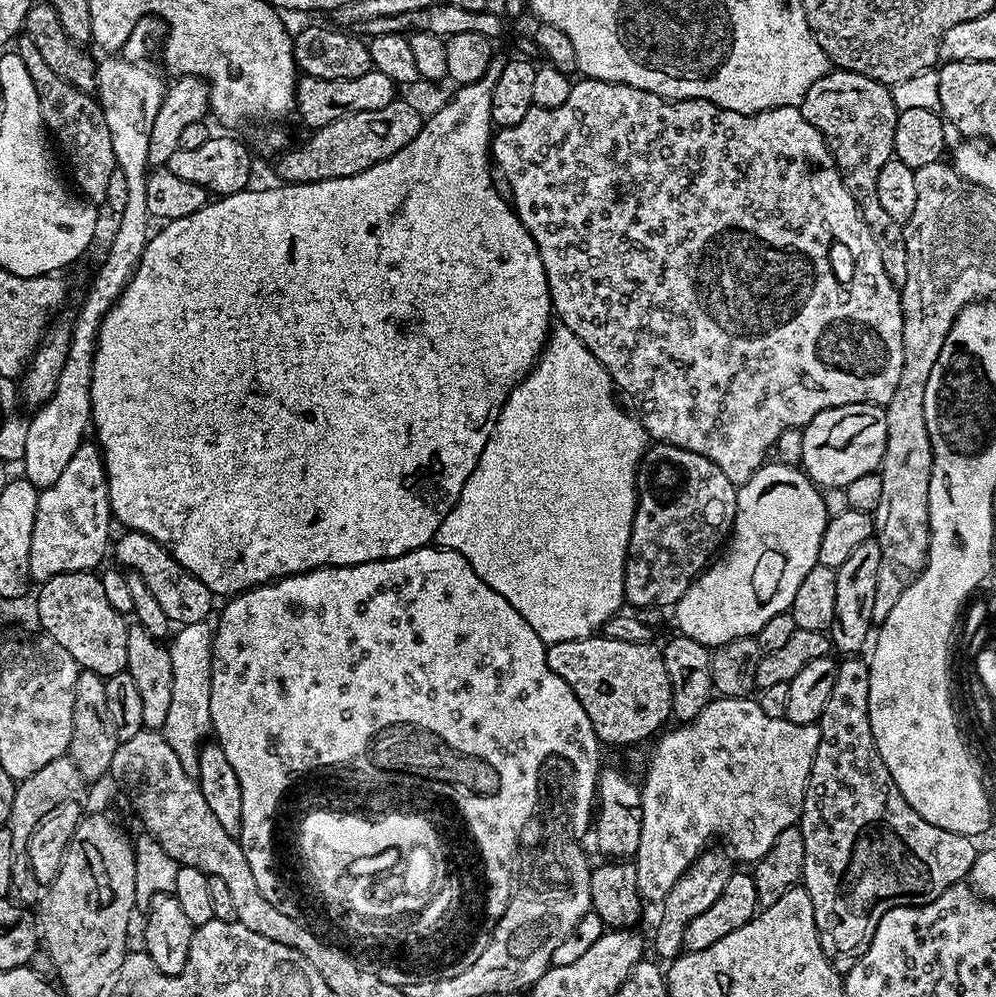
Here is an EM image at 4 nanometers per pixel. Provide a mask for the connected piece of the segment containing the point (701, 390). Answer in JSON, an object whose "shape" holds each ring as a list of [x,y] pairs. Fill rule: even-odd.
{"shape":[[[580,78],[575,81],[570,90],[570,96],[562,106],[544,109],[533,106],[530,114],[518,122],[513,128],[501,128],[490,141],[490,156],[495,164],[502,166],[510,178],[511,188],[514,190],[512,204],[517,216],[526,226],[530,238],[538,246],[538,254],[542,258],[542,266],[546,270],[546,282],[552,295],[552,310],[558,317],[559,323],[570,329],[580,339],[582,346],[602,362],[602,366],[610,374],[613,385],[621,393],[628,395],[633,404],[635,415],[640,425],[653,441],[673,444],[679,448],[690,450],[694,454],[702,454],[702,458],[710,458],[726,478],[737,486],[744,484],[760,468],[764,467],[770,453],[775,449],[778,434],[787,428],[803,429],[822,410],[830,410],[847,404],[879,404],[886,406],[890,398],[894,398],[894,390],[898,390],[898,377],[902,374],[902,306],[900,305],[901,289],[882,270],[882,254],[878,254],[878,245],[874,243],[874,234],[866,226],[860,213],[860,207],[855,198],[846,190],[840,172],[836,168],[834,158],[828,149],[828,143],[822,138],[806,118],[802,118],[799,107],[771,108],[765,112],[755,112],[752,116],[743,116],[734,110],[720,108],[711,104],[709,100],[667,100],[664,96],[650,94],[646,90],[638,90],[634,86],[615,84],[605,80],[590,80]]]}

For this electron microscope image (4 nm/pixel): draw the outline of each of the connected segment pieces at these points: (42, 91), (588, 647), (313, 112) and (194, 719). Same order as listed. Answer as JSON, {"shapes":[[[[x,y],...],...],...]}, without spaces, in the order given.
{"shapes":[[[[21,35],[18,40],[18,51],[22,62],[26,62],[26,71],[34,81],[34,90],[38,90],[38,106],[42,106],[44,126],[51,139],[60,143],[68,164],[72,167],[71,179],[76,179],[75,187],[93,205],[104,204],[106,189],[110,186],[110,174],[114,174],[116,159],[114,158],[114,142],[110,142],[110,126],[106,126],[106,118],[100,109],[100,101],[95,95],[70,86],[42,58],[38,46],[30,42],[30,38]]],[[[603,634],[547,645],[550,670],[554,670],[570,690],[574,690],[574,698],[582,702],[582,710],[586,710],[586,718],[590,718],[590,726],[594,726],[594,734],[601,745],[634,744],[647,736],[655,737],[665,727],[663,724],[670,720],[672,687],[666,674],[663,651],[654,645],[652,642],[618,642]]],[[[370,71],[362,74],[362,78],[314,78],[301,75],[296,82],[295,115],[300,115],[302,123],[308,130],[326,126],[330,122],[338,122],[346,114],[358,114],[362,110],[382,110],[382,106],[390,106],[398,98],[398,85],[386,74]]],[[[209,621],[181,625],[169,639],[168,653],[173,666],[173,691],[169,713],[160,731],[182,763],[182,768],[193,776],[198,773],[198,758],[205,740],[211,733],[210,682],[212,681],[213,625]]]]}

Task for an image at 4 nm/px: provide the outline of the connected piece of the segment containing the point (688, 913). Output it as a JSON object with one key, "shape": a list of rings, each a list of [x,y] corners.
{"shape":[[[724,850],[712,851],[701,852],[696,857],[695,864],[680,877],[680,880],[664,896],[662,901],[664,909],[660,912],[660,921],[656,924],[656,933],[653,934],[652,940],[650,936],[651,951],[653,948],[657,952],[655,955],[661,961],[671,962],[684,952],[686,926],[690,926],[690,922],[694,922],[694,918],[698,918],[698,914],[702,914],[709,906],[714,906],[714,902],[718,902],[718,894],[722,894],[726,882],[730,882],[734,871],[733,857]]]}

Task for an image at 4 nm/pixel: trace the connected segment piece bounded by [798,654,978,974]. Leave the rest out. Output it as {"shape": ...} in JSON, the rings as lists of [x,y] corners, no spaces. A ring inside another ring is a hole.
{"shape":[[[852,654],[838,663],[838,678],[830,702],[826,702],[826,710],[822,710],[818,721],[820,745],[814,754],[798,821],[806,842],[802,887],[810,894],[810,902],[814,902],[814,918],[826,958],[841,974],[852,969],[854,962],[866,954],[886,910],[934,902],[938,894],[961,883],[971,873],[978,851],[973,837],[954,834],[942,830],[942,826],[934,826],[934,822],[926,822],[926,818],[902,798],[902,790],[898,790],[886,762],[882,762],[882,754],[878,754],[870,730],[870,670],[868,660],[860,658]]]}

